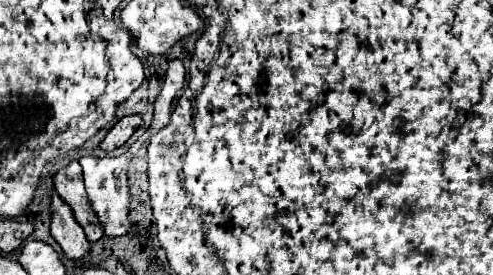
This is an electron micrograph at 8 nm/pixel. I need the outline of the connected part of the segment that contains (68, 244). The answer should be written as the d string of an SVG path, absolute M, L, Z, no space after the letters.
M52 193L50 197L50 235L56 239L56 243L62 247L64 255L68 259L80 259L88 253L88 239L84 235L82 225L74 219L72 209L60 201L58 193Z

